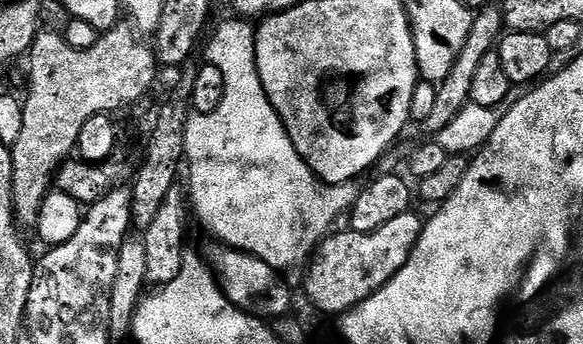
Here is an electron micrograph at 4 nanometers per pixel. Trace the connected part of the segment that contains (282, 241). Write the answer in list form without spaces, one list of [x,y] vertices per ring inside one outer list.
[[[231,16],[216,28],[207,46],[206,61],[224,73],[224,98],[215,111],[192,113],[187,119],[184,148],[185,174],[187,170],[191,177],[189,206],[194,221],[196,218],[215,237],[212,239],[216,243],[244,250],[265,260],[274,270],[287,272],[290,266],[302,267],[314,255],[319,243],[332,233],[331,225],[338,220],[339,213],[350,211],[361,186],[358,181],[330,185],[316,178],[307,167],[261,84],[255,55],[256,27],[247,22],[250,21]]]

